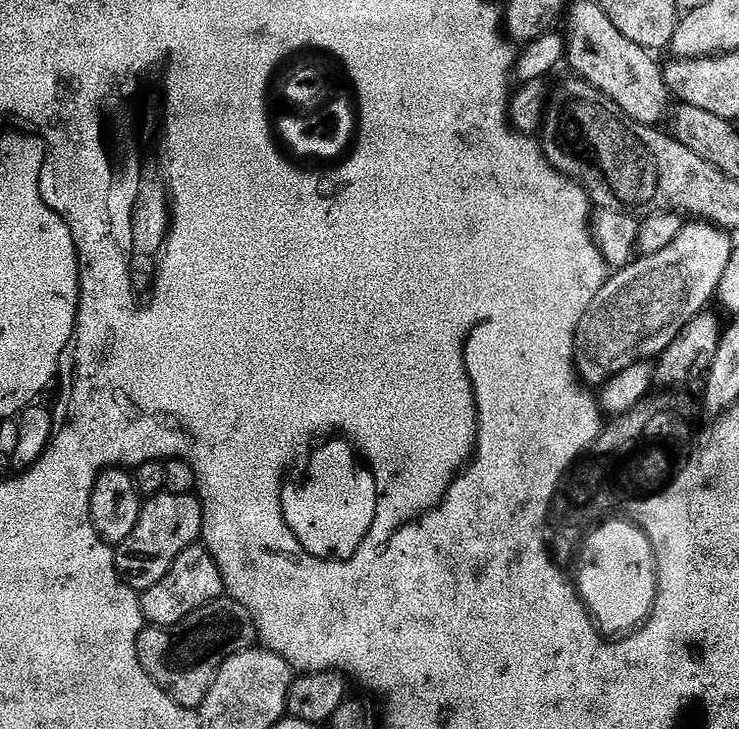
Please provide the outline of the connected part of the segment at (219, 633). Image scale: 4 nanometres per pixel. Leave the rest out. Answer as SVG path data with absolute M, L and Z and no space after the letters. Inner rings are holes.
M221 598L212 604L207 604L204 608L199 608L190 618L186 618L181 624L175 624L172 628L166 628L166 634L162 638L162 646L156 646L152 654L144 654L138 650L140 665L143 666L153 682L156 683L164 692L167 692L172 699L178 698L178 672L194 672L194 670L212 670L214 675L225 662L228 655L218 652L222 644L226 644L226 650L230 650L230 656L237 656L240 652L247 652L249 648L257 643L256 626L253 624L250 614L242 606L238 606L231 598ZM214 644L218 650L214 650ZM150 664L150 668L145 668ZM152 664L160 666L152 666Z

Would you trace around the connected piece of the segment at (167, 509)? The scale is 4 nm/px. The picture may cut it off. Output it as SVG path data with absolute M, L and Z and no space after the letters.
M165 490L159 492L157 496L147 497L140 505L138 522L134 522L134 530L130 530L130 538L126 538L126 542L122 542L114 552L116 572L121 581L136 574L138 580L130 582L134 582L134 586L138 586L138 594L142 594L146 590L150 590L150 586L162 582L162 578L166 578L166 570L170 570L170 566L174 566L174 558L178 558L178 554L182 554L182 550L197 543L194 534L202 534L198 530L198 522L204 522L204 520L198 520L198 518L204 518L204 516L196 516L196 510L194 510L196 507L198 506L194 506L194 502L190 502L190 494L186 498L166 498Z

